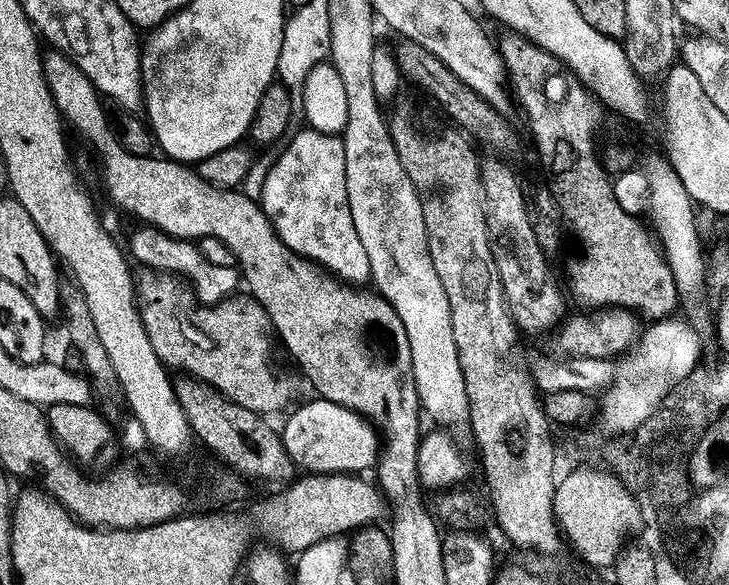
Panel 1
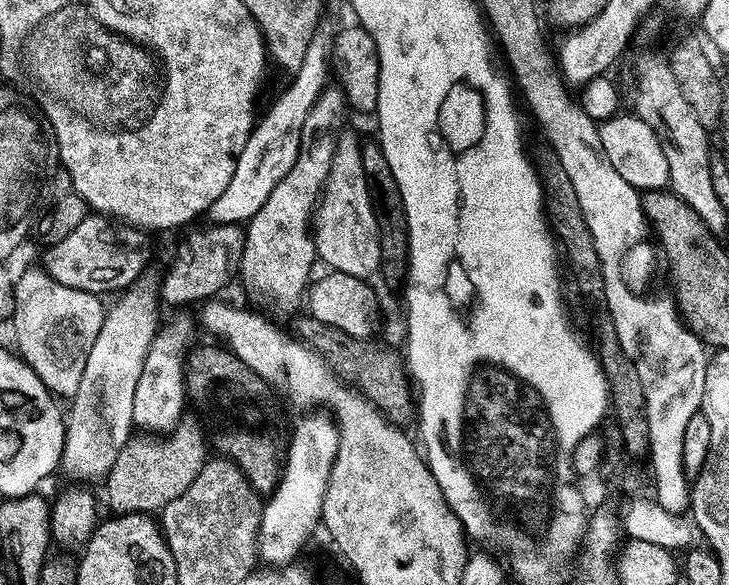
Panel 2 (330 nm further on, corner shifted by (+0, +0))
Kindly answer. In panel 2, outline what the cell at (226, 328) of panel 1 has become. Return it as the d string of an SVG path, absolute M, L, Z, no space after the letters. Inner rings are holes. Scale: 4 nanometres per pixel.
M181 419L171 432L164 435L136 434L122 446L112 469L108 471L104 484L104 500L108 503L108 512L123 514L139 512L141 514L156 514L165 508L174 498L186 494L186 490L198 478L198 474L209 463L210 444L206 439L205 429L196 420Z

